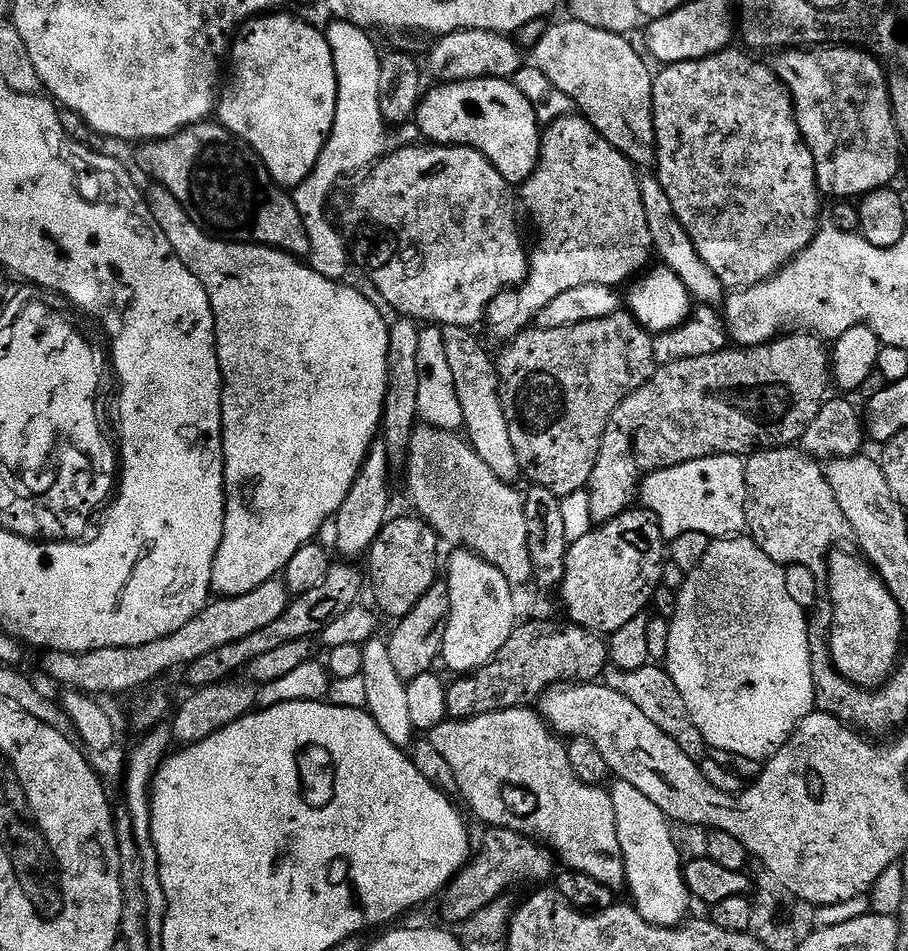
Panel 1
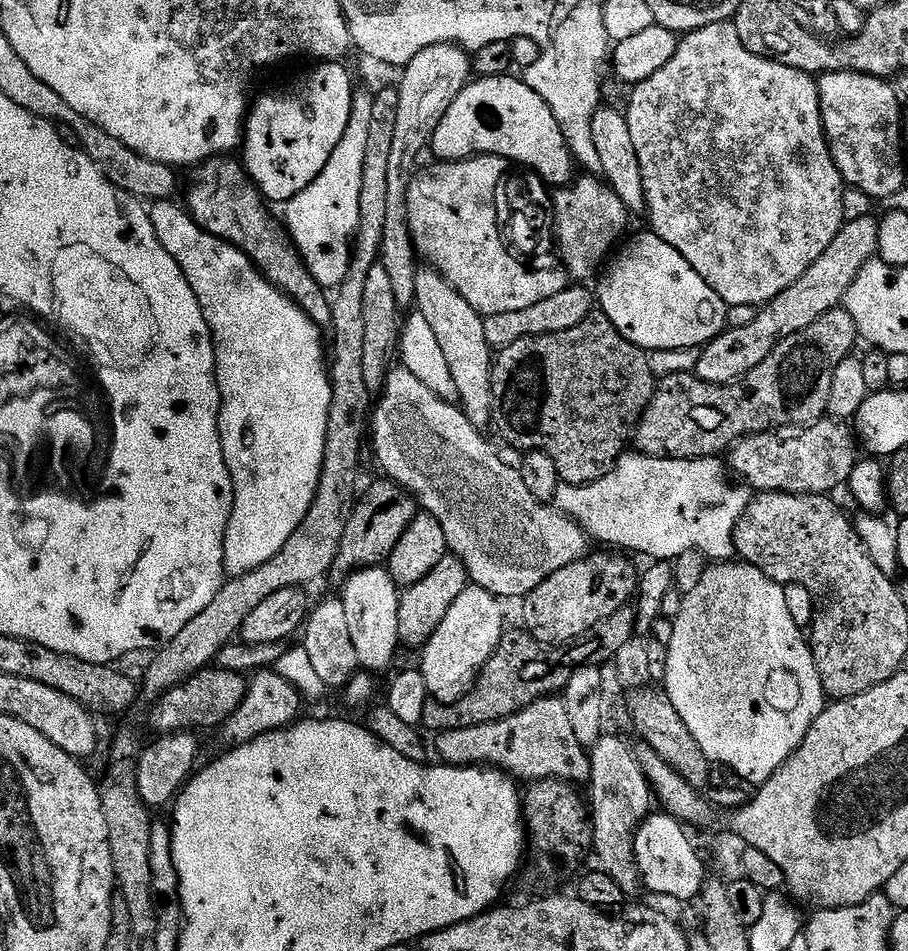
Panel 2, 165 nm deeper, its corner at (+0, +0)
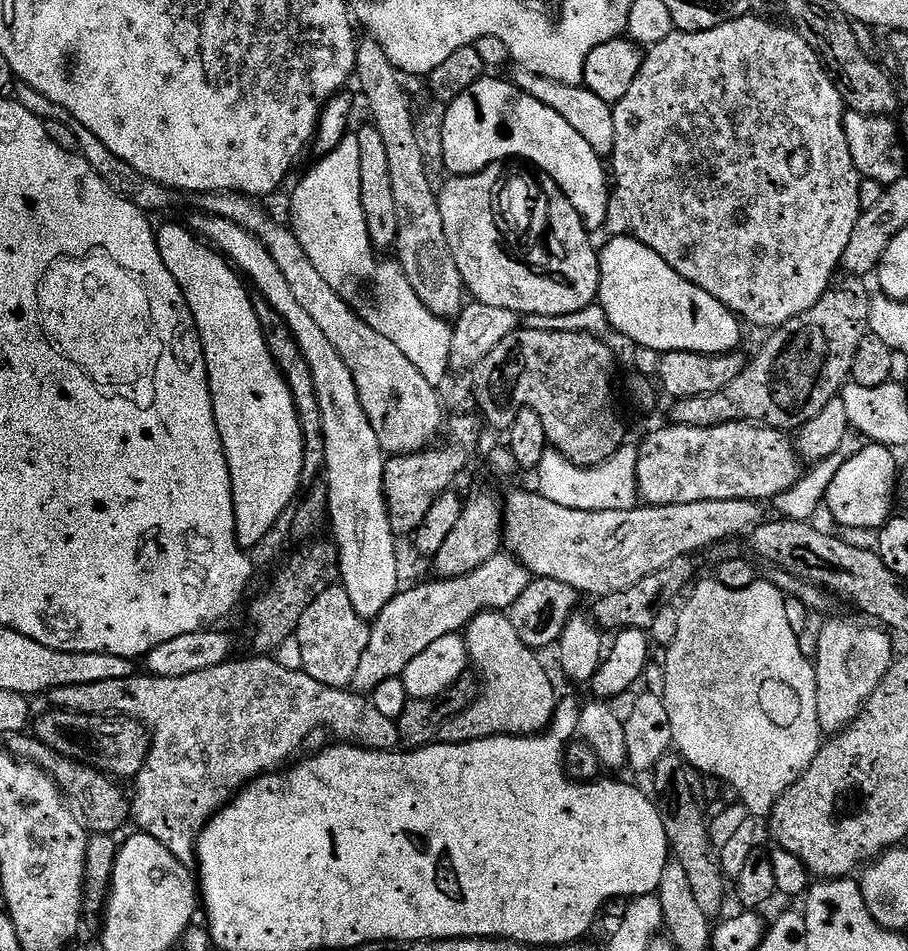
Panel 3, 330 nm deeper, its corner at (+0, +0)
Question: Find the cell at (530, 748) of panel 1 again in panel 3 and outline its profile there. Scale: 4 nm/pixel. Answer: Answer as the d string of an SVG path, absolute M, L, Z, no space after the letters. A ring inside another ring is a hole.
M483 612L474 617L466 629L466 643L468 646L468 659L473 669L480 672L504 672L504 684L500 680L488 680L479 689L478 695L472 705L451 720L444 721L438 733L439 743L442 744L469 744L482 738L491 736L534 736L544 731L552 722L556 714L558 695L544 664L539 660L537 653L527 648L518 638L518 630L514 630L511 619L502 612Z

